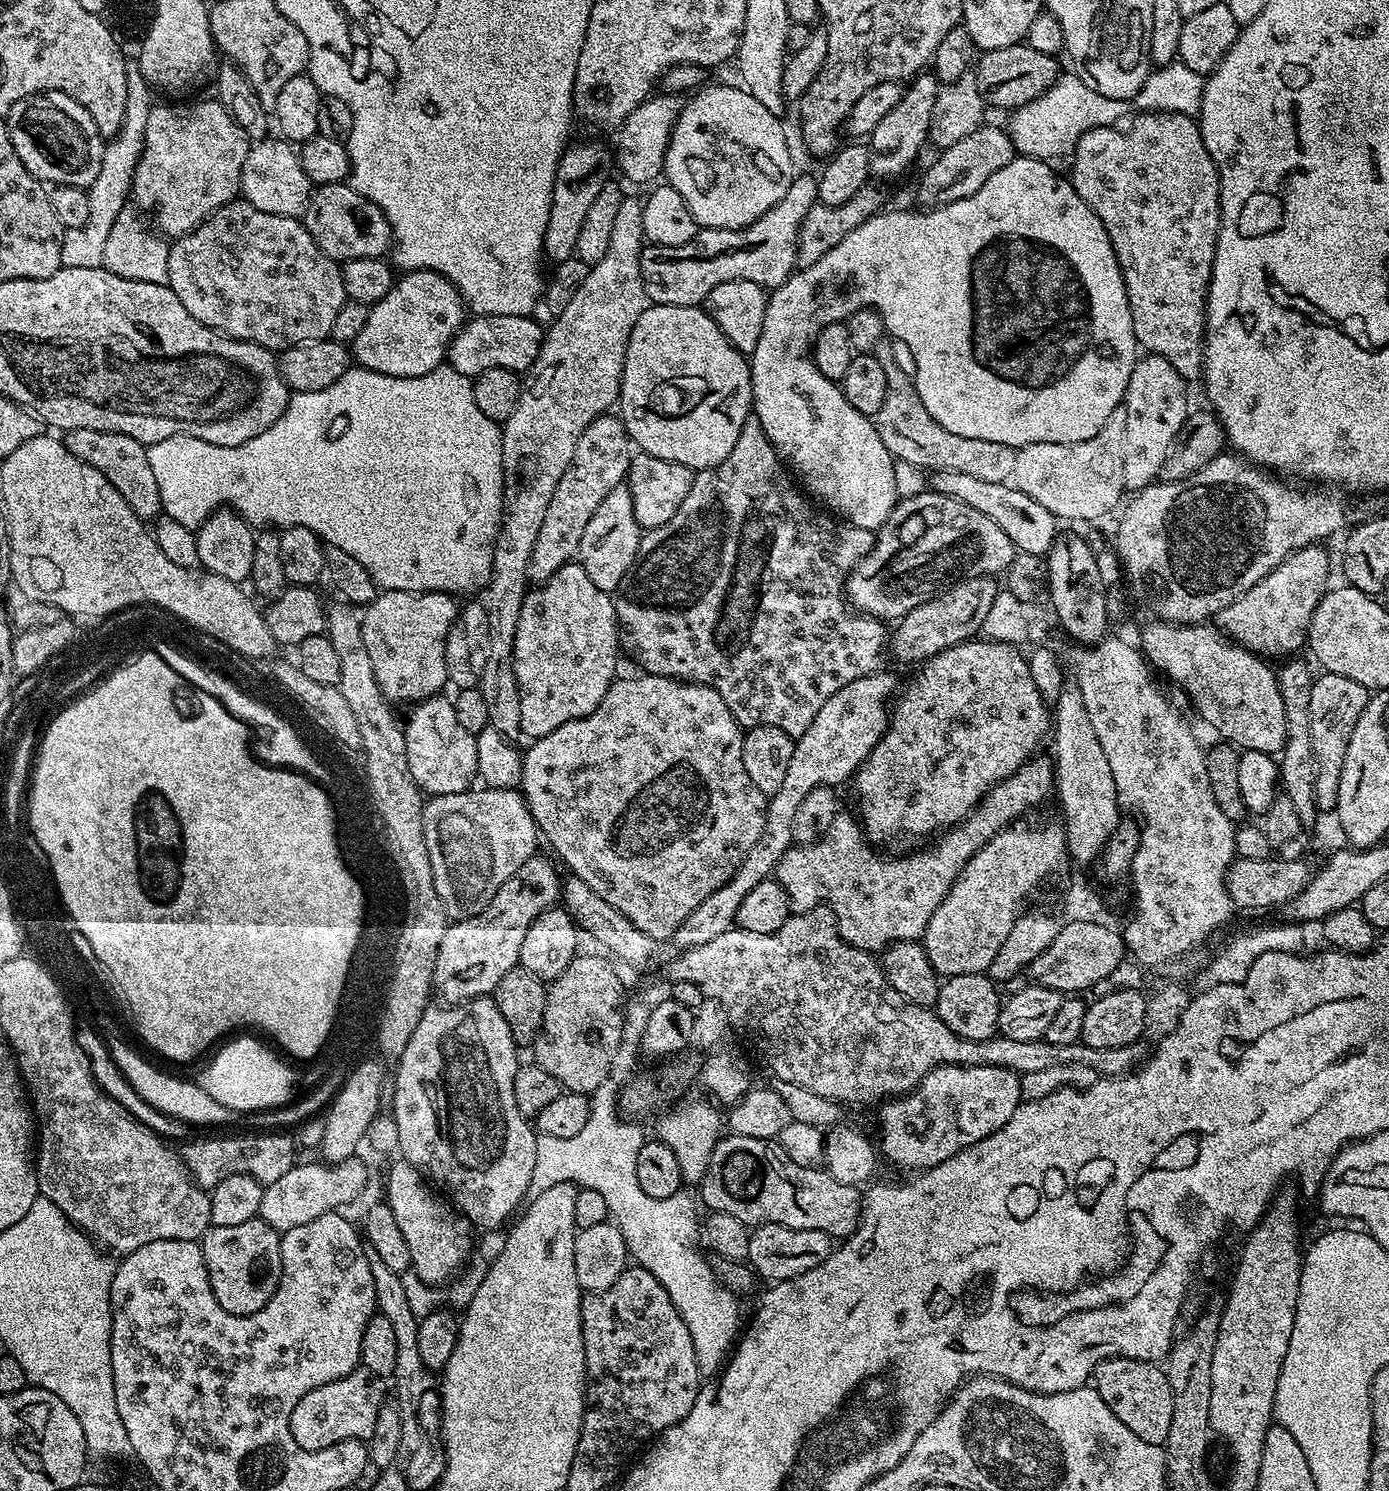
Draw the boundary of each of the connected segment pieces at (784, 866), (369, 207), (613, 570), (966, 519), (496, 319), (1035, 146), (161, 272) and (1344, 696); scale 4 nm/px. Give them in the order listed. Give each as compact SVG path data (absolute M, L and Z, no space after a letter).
M1040 754L1029 759L1014 775L994 785L967 818L941 831L931 841L933 844L929 848L924 848L921 852L912 852L909 856L900 856L897 860L887 860L886 857L879 856L876 853L879 851L868 843L868 837L864 835L859 819L851 811L841 811L830 822L830 830L826 830L822 838L818 838L813 844L796 844L788 848L778 862L774 878L784 887L791 911L799 914L809 912L811 908L820 904L826 905L834 914L841 938L863 952L880 954L891 944L920 940L930 918L934 918L934 910L942 906L942 898L946 898L946 894L962 874L966 862L970 862L970 858L974 858L974 854L978 854L978 850L982 850L982 846L986 846L986 842L990 842L994 834L1007 828L1012 821L1021 819L1027 813L1024 812L1027 808L1036 808L1047 796L1053 795L1054 764L1047 755L1045 756Z
M348 182L319 185L309 196L302 219L306 230L310 230L310 238L314 238L320 249L337 262L383 257L384 251L387 248L389 251L394 244L392 227L386 214L382 214L382 210L373 200L365 200L357 194Z
M627 483L620 484L602 498L602 506L594 510L580 543L578 563L584 567L586 574L590 574L590 582L594 582L598 590L612 594L619 588L624 575L632 569L636 557L640 555L641 535L638 518L634 518L634 498Z
M925 490L917 496L903 497L893 508L890 518L886 518L884 525L876 532L874 546L848 573L846 599L855 611L863 615L895 622L914 610L914 606L926 603L960 580L967 580L969 576L996 576L1003 573L1016 556L1014 542L1010 542L1006 533L990 522L986 514L966 506L966 502Z
M473 315L457 332L448 348L447 363L460 376L475 378L483 371L501 367L517 374L527 373L528 368L538 358L538 350L544 341L545 329L540 328L532 316L482 316Z
M1060 74L1056 83L1050 85L1040 97L1026 102L1011 113L1012 121L1006 124L1006 131L1012 137L1019 155L1045 162L1055 161L1055 156L1067 157L1075 150L1082 134L1086 134L1091 128L1115 125L1129 115L1129 101L1106 98L1098 94L1098 90L1090 90L1090 86L1082 82L1079 74L1071 75Z
M132 58L126 63L126 114L117 136L111 137L104 145L102 166L98 169L98 178L94 178L92 187L87 189L90 198L90 216L114 216L114 226L104 239L104 224L84 223L81 228L69 228L62 238L62 265L66 268L104 267L114 274L134 282L168 282L169 241L155 231L148 232L150 224L135 207L122 209L124 199L129 199L132 190L132 175L140 161L140 152L144 148L144 127L148 112L154 103L153 93L140 69L139 59Z
M1324 672L1317 675L1310 690L1310 737L1313 742L1314 760L1317 763L1317 773L1314 781L1314 798L1321 813L1331 813L1338 802L1338 782L1342 778L1342 762L1346 758L1346 746L1350 742L1350 734L1354 734L1354 726L1368 705L1369 689L1358 682L1350 682L1350 678L1342 678L1333 672Z

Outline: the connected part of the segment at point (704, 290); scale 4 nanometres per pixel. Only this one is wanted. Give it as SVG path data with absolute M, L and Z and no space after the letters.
M793 175L790 190L782 194L782 202L745 228L700 228L696 236L690 238L690 242L682 242L682 246L645 246L640 265L649 301L695 308L703 305L710 290L722 286L722 282L745 280L765 290L786 282L796 268L796 243L802 218L806 218L810 206L818 203L816 182L815 175Z

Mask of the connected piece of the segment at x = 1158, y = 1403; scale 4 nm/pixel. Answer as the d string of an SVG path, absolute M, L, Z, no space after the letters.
M1111 1356L1096 1366L1094 1387L1102 1402L1110 1406L1114 1418L1118 1418L1122 1426L1138 1434L1142 1442L1167 1445L1170 1417L1174 1414L1174 1394L1170 1394L1170 1382L1159 1363L1125 1356Z

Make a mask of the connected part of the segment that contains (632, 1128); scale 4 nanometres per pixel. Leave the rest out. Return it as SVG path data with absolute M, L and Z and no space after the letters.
M609 1078L590 1093L586 1126L574 1138L537 1135L528 1196L537 1196L542 1190L562 1183L598 1190L606 1198L611 1219L620 1229L631 1259L662 1282L666 1294L670 1294L670 1302L674 1302L682 1322L686 1322L690 1338L694 1338L694 1354L701 1373L715 1377L733 1351L738 1336L737 1297L720 1283L714 1268L696 1253L698 1216L696 1220L691 1198L677 1194L655 1200L642 1194L638 1174L634 1174L642 1135L638 1125L627 1124L623 1115L616 1116L621 1088L616 1078Z

